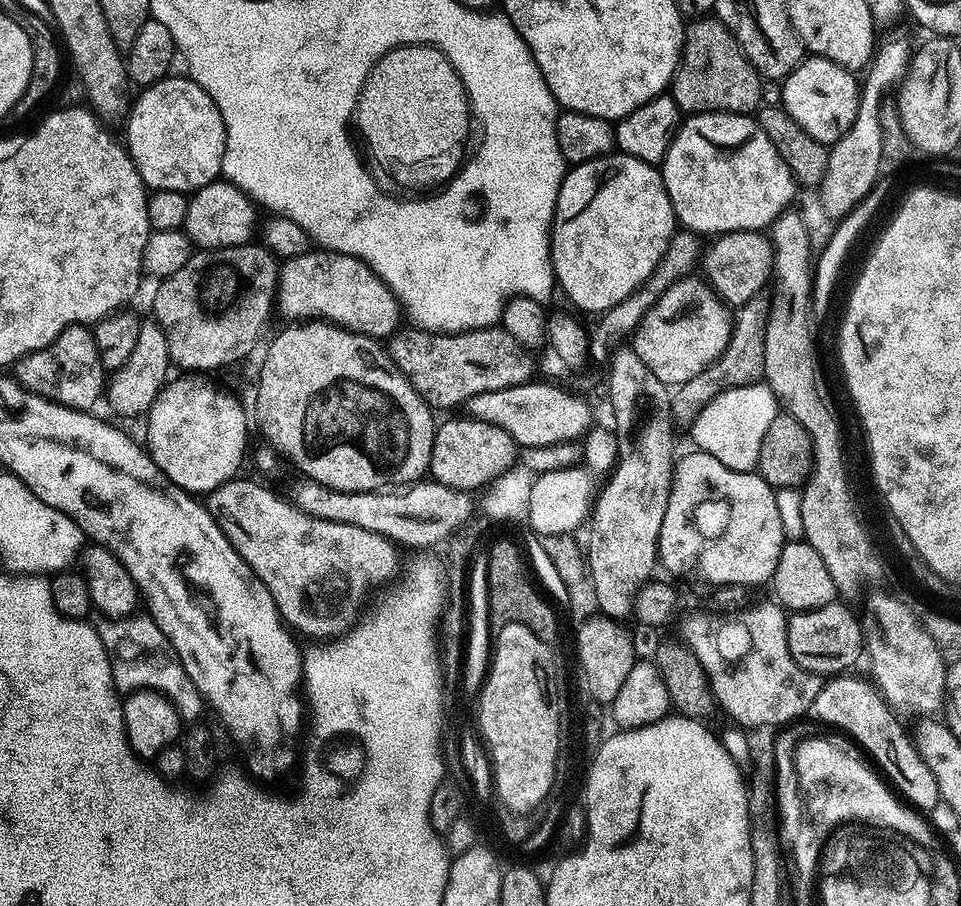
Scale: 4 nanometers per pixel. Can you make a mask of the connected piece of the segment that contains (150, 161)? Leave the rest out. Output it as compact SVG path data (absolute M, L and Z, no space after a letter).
M170 74L145 87L128 116L126 147L149 190L178 190L185 194L218 179L226 130L218 106L187 75Z

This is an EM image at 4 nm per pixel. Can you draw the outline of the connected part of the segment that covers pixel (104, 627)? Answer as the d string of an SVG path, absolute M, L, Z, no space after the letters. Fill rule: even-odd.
M134 614L122 620L110 620L106 616L97 615L94 627L98 638L102 638L102 646L106 646L106 654L112 663L112 677L116 690L121 694L131 692L160 692L175 706L181 721L196 722L206 705L194 682L186 674L178 654L170 646L166 634L158 630L151 616ZM141 615L141 616L140 616ZM192 720L192 721L188 721Z

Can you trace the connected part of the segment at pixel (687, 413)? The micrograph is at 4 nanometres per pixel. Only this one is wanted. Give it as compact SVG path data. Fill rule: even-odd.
M757 298L735 309L732 321L732 337L726 350L702 374L694 374L690 382L679 385L672 392L672 414L677 425L691 426L704 408L704 404L713 400L731 388L755 384L764 375L764 355L766 354L766 322L768 300Z

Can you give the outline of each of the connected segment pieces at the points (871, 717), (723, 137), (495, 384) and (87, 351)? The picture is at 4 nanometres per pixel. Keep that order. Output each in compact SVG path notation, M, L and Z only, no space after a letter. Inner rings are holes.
M837 674L825 679L818 690L818 698L814 698L812 703L811 715L817 716L822 723L829 724L832 728L841 728L850 739L857 740L864 747L863 755L879 769L883 779L916 812L931 814L934 806L942 803L938 778L930 774L930 766L926 766L926 762L921 759L913 737L908 737L900 725L901 719L891 710L876 685L852 675Z
M697 112L689 115L676 131L662 161L666 194L681 229L705 234L758 232L767 229L796 196L796 177L782 162L774 142L766 138L759 119L742 112Z
M415 326L409 328L394 333L386 347L398 368L433 409L456 408L459 404L461 407L478 394L506 390L533 379L532 371L536 368L533 353L505 328L475 328L469 332L426 332Z
M73 326L66 329L62 334L58 334L58 338L50 346L46 346L42 350L16 361L14 371L16 371L17 376L15 376L15 379L21 388L26 388L38 396L44 396L55 404L61 404L67 408L77 408L80 412L95 409L95 404L99 400L101 403L102 397L106 392L106 373L96 349L96 338L84 326Z

